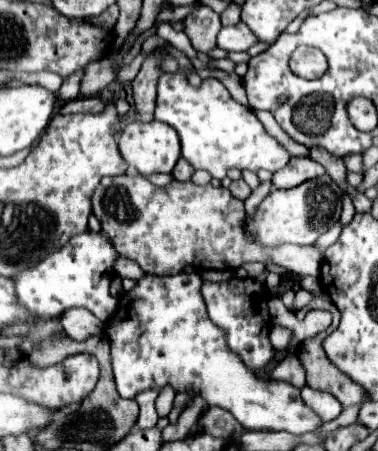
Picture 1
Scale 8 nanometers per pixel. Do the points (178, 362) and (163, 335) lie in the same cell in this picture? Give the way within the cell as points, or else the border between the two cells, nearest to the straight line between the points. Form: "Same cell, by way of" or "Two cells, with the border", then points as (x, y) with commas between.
Same cell, by way of (176, 349)

